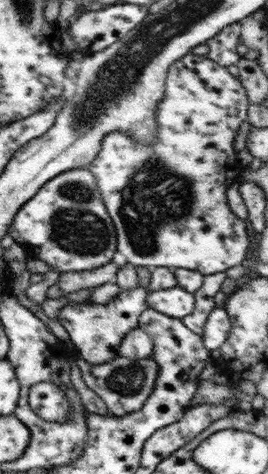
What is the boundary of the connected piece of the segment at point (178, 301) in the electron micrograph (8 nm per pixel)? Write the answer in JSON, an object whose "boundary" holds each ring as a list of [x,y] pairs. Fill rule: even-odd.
{"boundary":[[[179,287],[149,292],[148,307],[166,316],[182,319],[194,311],[194,293],[188,293]]]}

